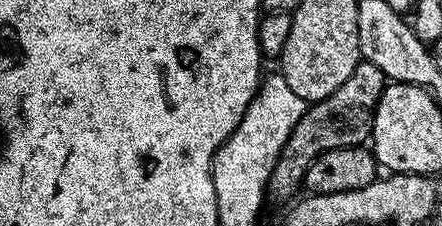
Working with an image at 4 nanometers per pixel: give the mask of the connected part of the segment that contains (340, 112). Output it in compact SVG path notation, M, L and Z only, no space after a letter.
M359 61L358 67L324 100L307 105L301 120L292 128L290 138L275 164L268 185L268 194L278 202L289 203L295 197L298 186L305 183L306 173L312 164L324 152L344 148L345 146L361 146L371 141L374 132L374 113L388 79L376 64Z

